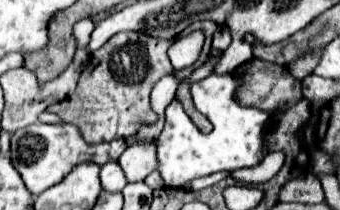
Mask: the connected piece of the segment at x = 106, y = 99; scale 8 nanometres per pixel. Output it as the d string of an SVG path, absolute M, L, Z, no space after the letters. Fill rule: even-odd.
M205 20L205 22L193 22L185 30L185 34L189 34L193 30L205 32L203 54L199 56L199 60L191 68L185 68L185 70L175 70L169 62L167 50L175 40L157 40L153 36L145 36L145 32L121 32L121 34L109 38L109 42L105 42L91 56L91 62L85 68L85 72L81 74L77 90L73 92L73 96L65 98L63 102L59 102L55 106L49 106L47 110L57 114L63 122L75 124L89 144L129 138L137 132L137 128L141 128L141 124L157 122L157 116L149 106L149 94L151 94L151 88L155 86L157 80L171 74L171 76L179 78L179 82L181 82L177 86L177 100L181 102L186 114L190 116L193 124L201 132L211 132L211 122L195 108L189 91L189 84L185 82L185 78L189 78L193 74L193 70L197 70L199 66L205 64L209 50L211 50L211 36L213 36L215 28L217 28L217 24L213 24L213 20Z

